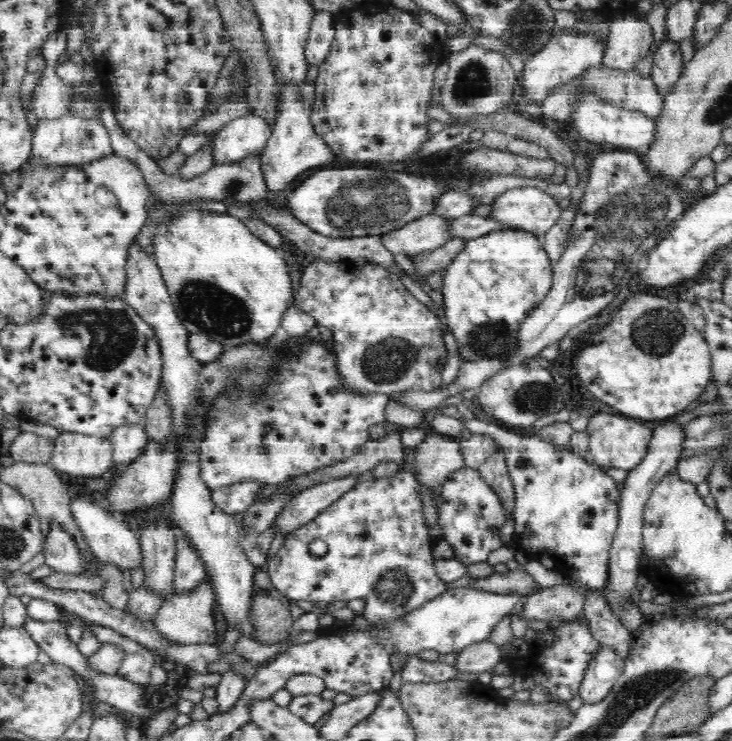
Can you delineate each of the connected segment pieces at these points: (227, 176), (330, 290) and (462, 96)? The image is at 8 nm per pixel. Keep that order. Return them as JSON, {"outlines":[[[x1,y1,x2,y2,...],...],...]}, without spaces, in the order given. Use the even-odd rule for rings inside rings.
{"outlines":[[[108,103,97,104,99,119,104,123,104,127,108,129,110,135,111,147,114,152,122,156,124,160,134,162,142,174,144,175,146,184,151,191,150,204,148,206,148,215,150,220,141,228,140,234,134,239,140,248,150,256,153,256,151,246,151,238,155,233,155,224,164,217,171,217,171,212,177,207,179,201,198,201,198,200,214,200,222,202,225,205,260,205,268,196,268,189,265,183,264,175,261,170,261,155,248,155,244,160,236,162,236,164,218,164,212,166,208,172,195,176,190,180,184,180,176,175,168,175,164,173,156,161,148,156,143,150,137,147,129,136,122,132,122,128,118,126,115,112]],[[314,259,313,262,310,262,310,264,300,270,300,286,298,286,298,290,293,294,293,304,300,310,311,314,316,319,317,324,326,326,326,328,332,332,333,339,330,341,329,346,332,354,334,354,338,375,340,375,340,391,352,393,352,395,362,395,362,397,368,397,369,395,390,396,395,392,412,390,433,392,445,386,441,378,441,373,442,368,444,368,448,362,448,352,446,351,446,346,442,338,440,321,438,317,436,317,436,313,428,309,426,304,422,304,422,302,418,301,406,287,404,287,402,281,398,280,397,276,388,271,386,267,368,262,349,263,348,260,336,262]],[[470,43,460,52,453,52,447,58,449,71,445,84,441,87,442,101,439,105,464,123,476,115,487,115,510,108,514,104,514,84,517,77,508,58,500,51,487,50]]]}

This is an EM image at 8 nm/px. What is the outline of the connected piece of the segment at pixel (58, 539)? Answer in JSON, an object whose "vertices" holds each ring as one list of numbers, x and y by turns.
{"vertices":[[54,521,49,524,43,553,45,564,56,573,76,573,77,575,90,571,84,564,74,537]]}

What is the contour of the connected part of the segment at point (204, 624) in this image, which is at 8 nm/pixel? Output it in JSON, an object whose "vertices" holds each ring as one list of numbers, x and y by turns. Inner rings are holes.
{"vertices":[[209,576,200,580,200,584,186,592,186,594,170,595,160,607,155,616,154,625,158,627,160,635,168,641,180,644,188,643,212,643,216,642,216,629,214,627,214,606,216,606,216,597]]}

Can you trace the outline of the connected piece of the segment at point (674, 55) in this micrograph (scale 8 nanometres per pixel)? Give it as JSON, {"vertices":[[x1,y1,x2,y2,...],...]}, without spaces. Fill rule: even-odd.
{"vertices":[[664,37,653,54,653,66,650,76,661,98,666,99,666,96,672,94,674,86,678,84,678,80,684,74,684,68,685,63,682,61,679,43]]}

